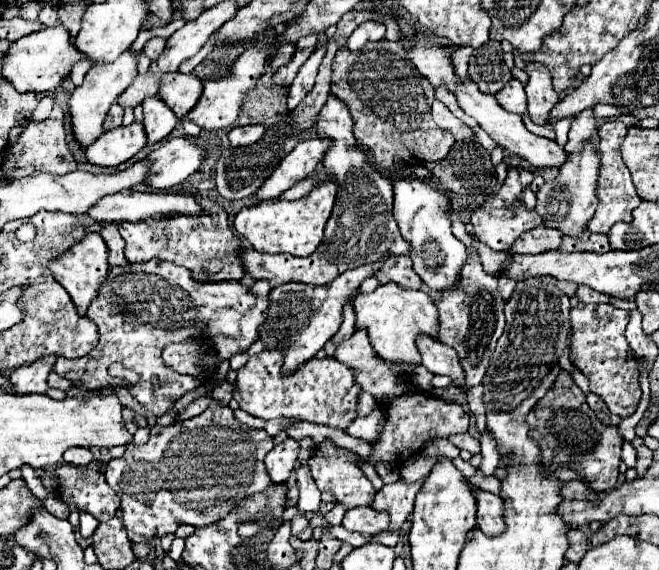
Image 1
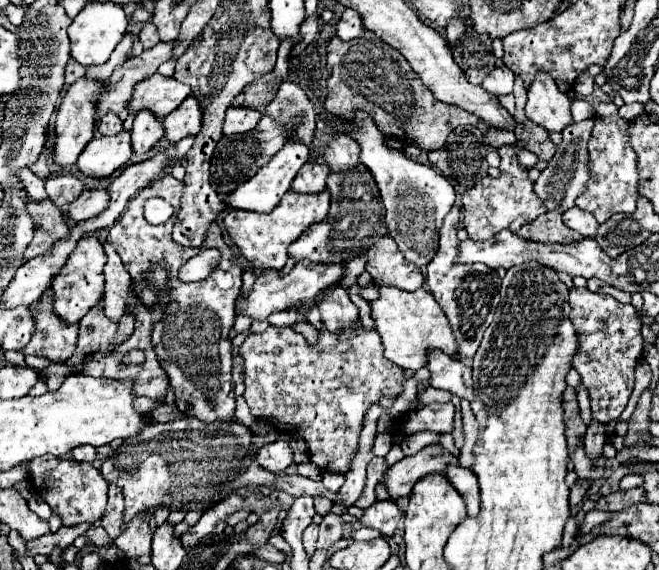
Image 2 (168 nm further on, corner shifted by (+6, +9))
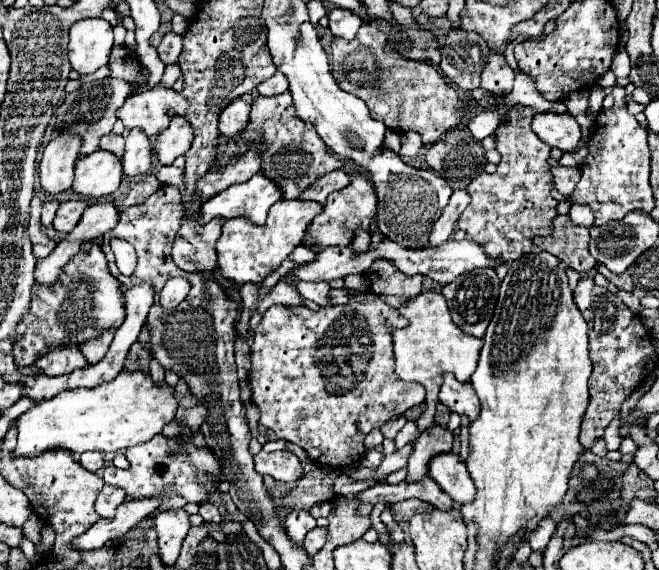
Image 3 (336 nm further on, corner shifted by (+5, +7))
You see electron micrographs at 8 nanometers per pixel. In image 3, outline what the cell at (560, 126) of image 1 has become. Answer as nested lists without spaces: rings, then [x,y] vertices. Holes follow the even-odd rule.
[[[598,87],[598,89],[594,89],[592,93],[590,93],[590,99],[588,99],[588,109],[590,109],[590,113],[592,115],[596,115],[600,109],[602,109],[602,99],[604,99],[604,93],[602,93],[602,89]]]

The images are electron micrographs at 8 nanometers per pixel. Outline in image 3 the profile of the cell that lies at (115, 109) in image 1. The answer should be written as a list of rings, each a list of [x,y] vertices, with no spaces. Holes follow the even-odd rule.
[[[108,133],[100,139],[100,147],[106,149],[106,151],[112,151],[114,155],[122,157],[122,151],[124,151],[124,137],[122,135],[116,135],[116,133]]]

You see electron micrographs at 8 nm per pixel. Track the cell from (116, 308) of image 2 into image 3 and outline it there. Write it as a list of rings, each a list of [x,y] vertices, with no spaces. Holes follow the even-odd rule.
[[[112,329],[112,331],[102,331],[102,335],[98,335],[96,339],[90,339],[88,343],[84,343],[84,345],[80,347],[80,351],[82,351],[82,355],[86,357],[88,363],[98,363],[98,361],[104,357],[104,353],[108,351],[108,347],[110,347],[110,343],[112,343],[114,333],[116,333],[116,329]]]

